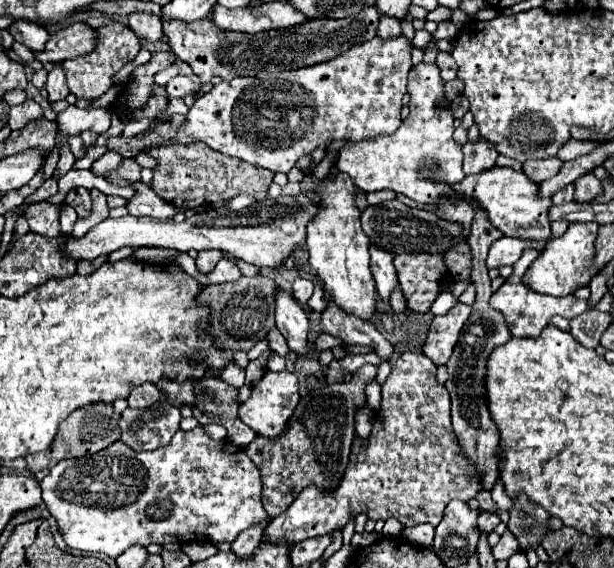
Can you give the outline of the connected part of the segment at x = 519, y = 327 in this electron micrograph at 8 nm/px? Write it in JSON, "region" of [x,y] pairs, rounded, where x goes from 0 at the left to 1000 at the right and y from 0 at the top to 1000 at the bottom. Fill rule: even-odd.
{"region":[[[860,438],[853,442],[853,449],[847,452],[847,460],[840,460],[837,467],[837,481],[834,488],[824,491],[824,498],[818,498],[818,505],[798,523],[801,530],[801,544],[814,548],[824,562],[824,572],[827,572],[827,583],[834,593],[873,593],[893,569],[902,555],[915,555],[922,562],[935,562],[938,555],[958,548],[958,530],[945,530],[938,526],[935,519],[925,519],[925,523],[899,523],[899,519],[879,519],[873,512],[866,512],[863,505],[857,505],[850,498],[850,488],[857,481],[857,474],[866,467],[866,460],[876,452],[879,445],[870,442],[870,438]]]}

